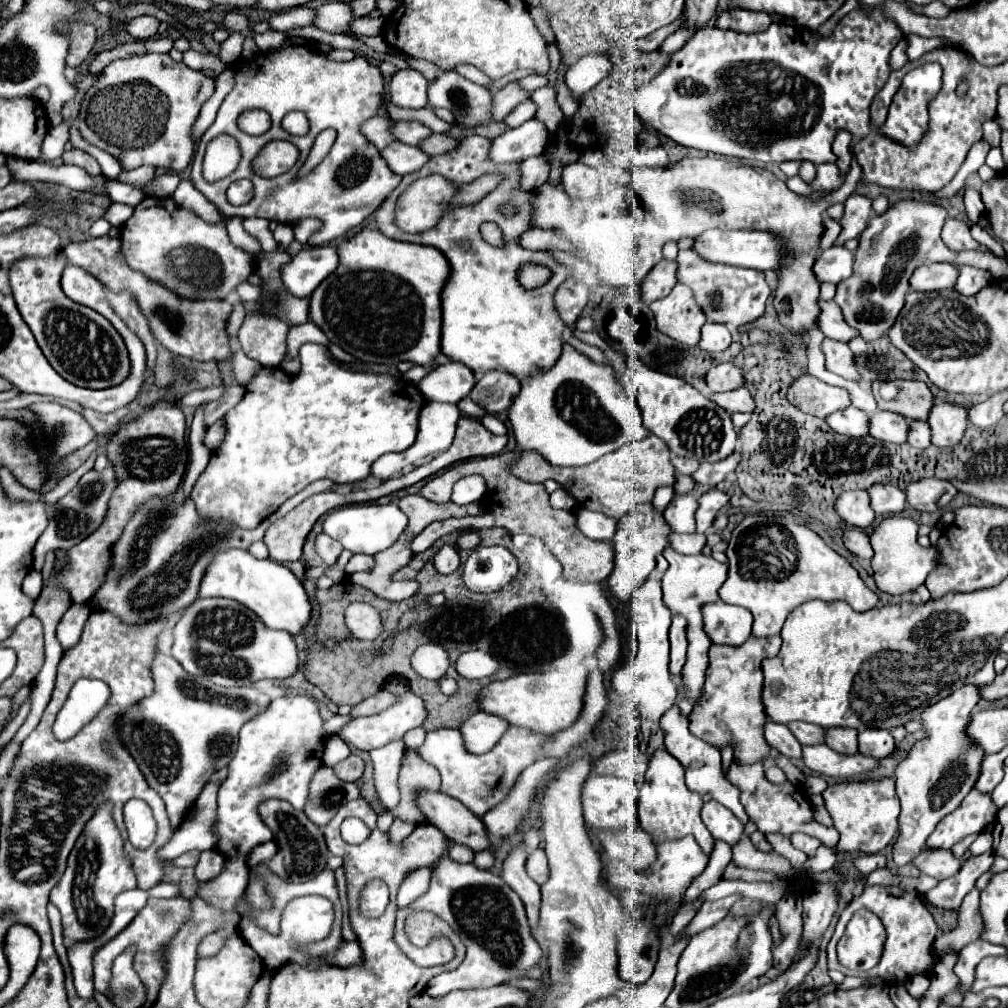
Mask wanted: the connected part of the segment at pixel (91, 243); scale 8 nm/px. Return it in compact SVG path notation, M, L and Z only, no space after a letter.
M111 236L89 238L85 242L71 242L65 248L65 254L71 264L87 270L113 292L127 290L141 306L143 314L151 320L151 330L155 340L159 340L167 350L177 356L187 356L191 360L223 360L231 354L229 338L225 334L225 326L231 314L231 302L217 300L185 300L167 292L157 282L151 282L139 272L133 272L121 256L121 240Z

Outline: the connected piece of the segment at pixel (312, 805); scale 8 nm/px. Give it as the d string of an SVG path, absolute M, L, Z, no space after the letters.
M319 768L311 782L311 796L305 804L305 814L317 826L327 826L343 802L361 798L361 790L353 782L339 780L333 768Z

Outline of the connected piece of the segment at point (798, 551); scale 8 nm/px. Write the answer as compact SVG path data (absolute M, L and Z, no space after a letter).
M775 514L747 516L731 534L727 558L729 578L721 586L719 596L727 604L751 610L755 616L753 636L759 638L781 634L787 616L809 600L843 600L855 612L867 612L879 602L879 596L865 586L857 570L829 548L821 536Z

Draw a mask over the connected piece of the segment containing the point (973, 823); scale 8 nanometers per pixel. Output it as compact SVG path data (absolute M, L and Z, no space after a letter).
M971 790L963 804L951 812L951 816L945 816L935 832L927 840L927 848L945 848L951 850L957 842L961 842L965 836L981 832L991 820L995 820L997 808L989 794L981 794L977 790Z

